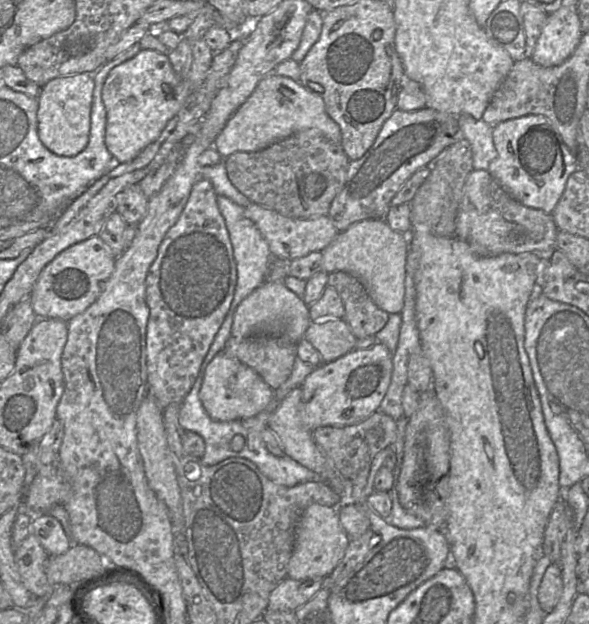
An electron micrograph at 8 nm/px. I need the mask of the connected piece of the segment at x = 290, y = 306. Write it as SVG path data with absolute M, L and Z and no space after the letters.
M265 280L236 308L231 336L236 338L281 336L297 344L304 337L310 322L312 321L309 318L309 306L287 289L283 281Z

